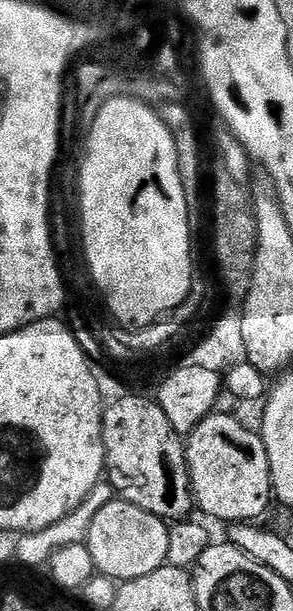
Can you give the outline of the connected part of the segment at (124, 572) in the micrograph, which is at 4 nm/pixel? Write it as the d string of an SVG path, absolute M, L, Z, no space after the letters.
M113 498L93 518L85 543L89 554L93 554L96 573L122 582L145 578L167 564L170 533L168 521L149 514L149 510L141 510L141 506L133 506L127 500Z

